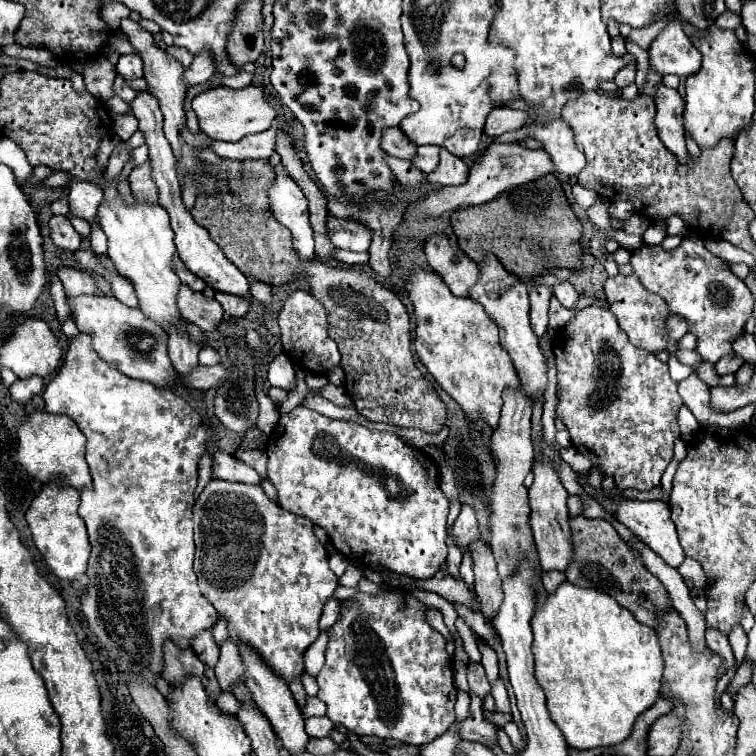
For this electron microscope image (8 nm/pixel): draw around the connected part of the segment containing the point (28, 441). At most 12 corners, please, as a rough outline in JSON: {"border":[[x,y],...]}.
{"border":[[34,412],[18,462],[40,482],[90,486],[86,438],[68,416]]}

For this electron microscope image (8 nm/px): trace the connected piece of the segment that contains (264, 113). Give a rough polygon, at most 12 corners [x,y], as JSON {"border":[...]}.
{"border":[[258,86],[194,96],[200,130],[238,142],[274,124]]}

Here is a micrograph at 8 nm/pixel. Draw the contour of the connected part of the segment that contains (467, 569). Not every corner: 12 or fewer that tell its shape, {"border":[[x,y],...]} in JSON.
{"border":[[464,552],[460,578],[474,592],[474,574],[470,552]]}

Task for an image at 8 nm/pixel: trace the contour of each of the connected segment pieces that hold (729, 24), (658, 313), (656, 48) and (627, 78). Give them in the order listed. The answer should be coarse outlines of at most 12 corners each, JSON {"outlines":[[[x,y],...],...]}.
{"outlines":[[[726,10],[716,18],[714,24],[724,30],[734,30],[740,18]],[[638,276],[604,284],[610,312],[642,350],[666,348],[670,310]],[[670,22],[652,42],[650,64],[664,74],[692,76],[702,54]],[[626,64],[616,74],[616,84],[622,90],[636,78],[636,64]]]}

